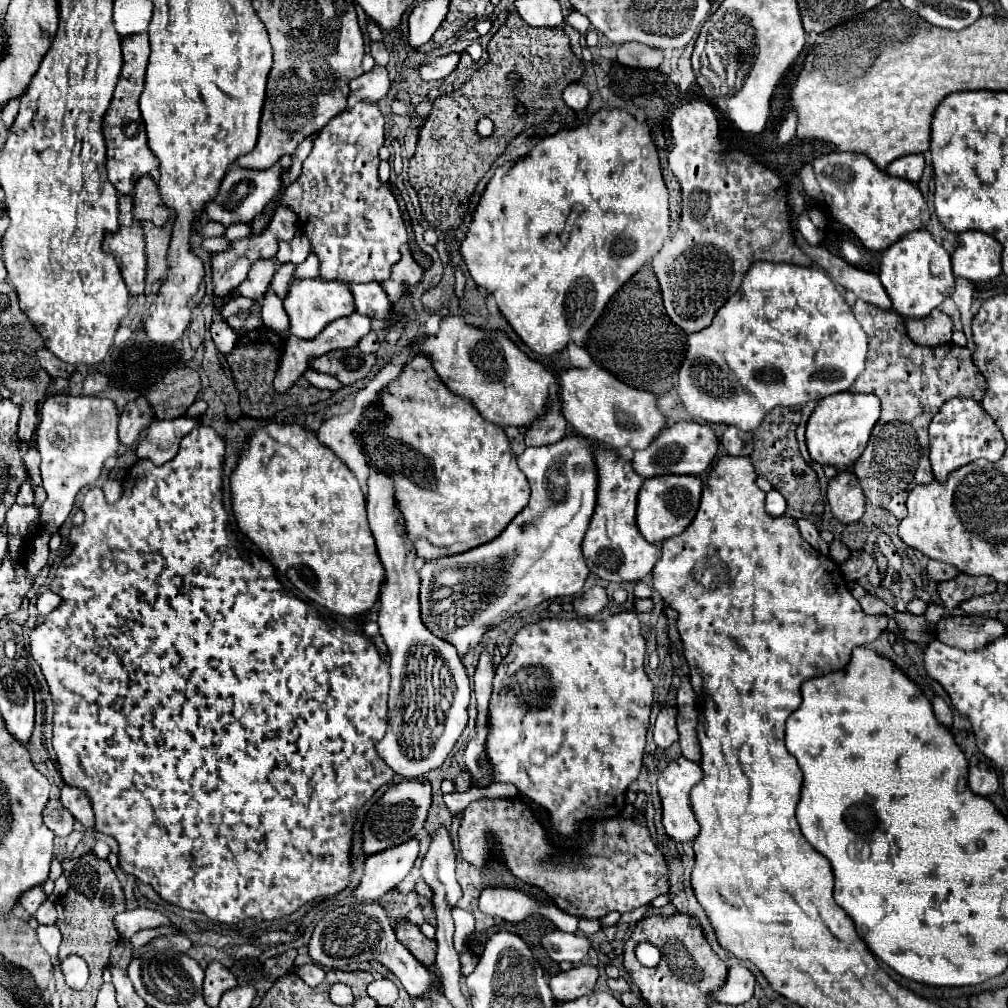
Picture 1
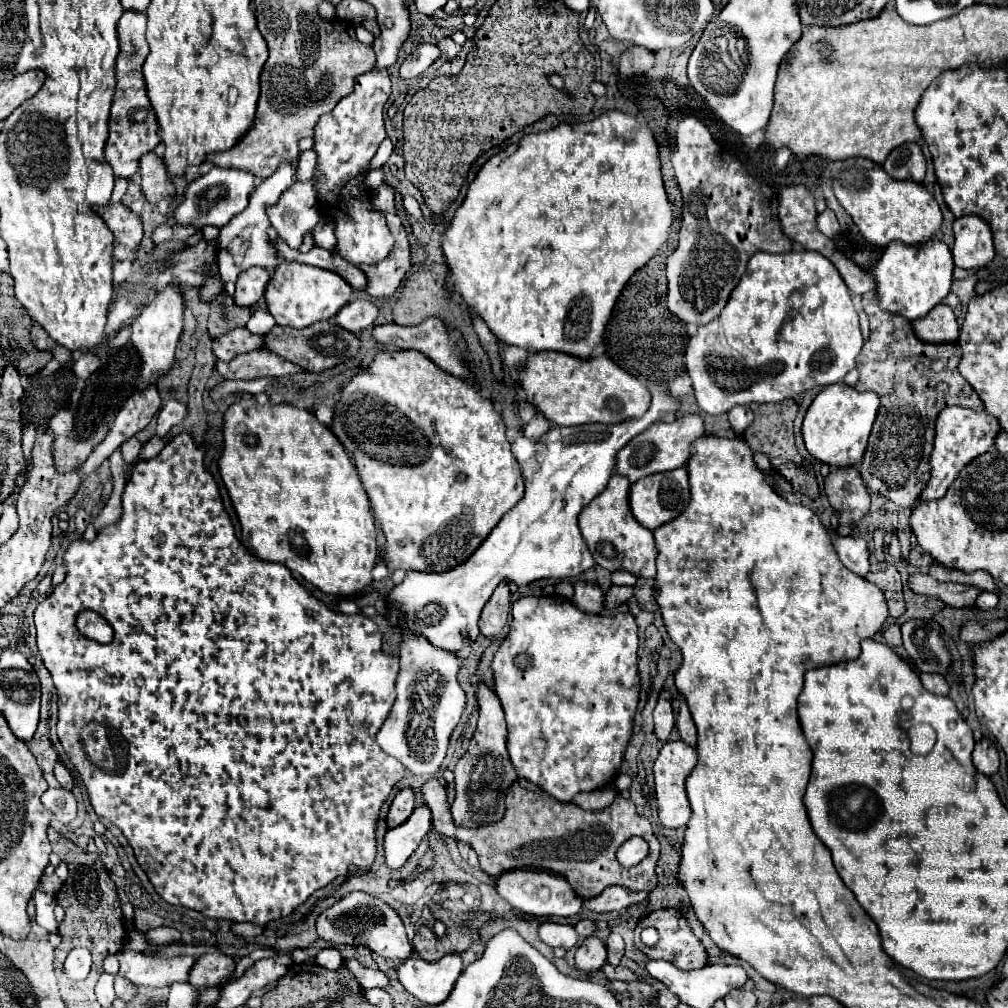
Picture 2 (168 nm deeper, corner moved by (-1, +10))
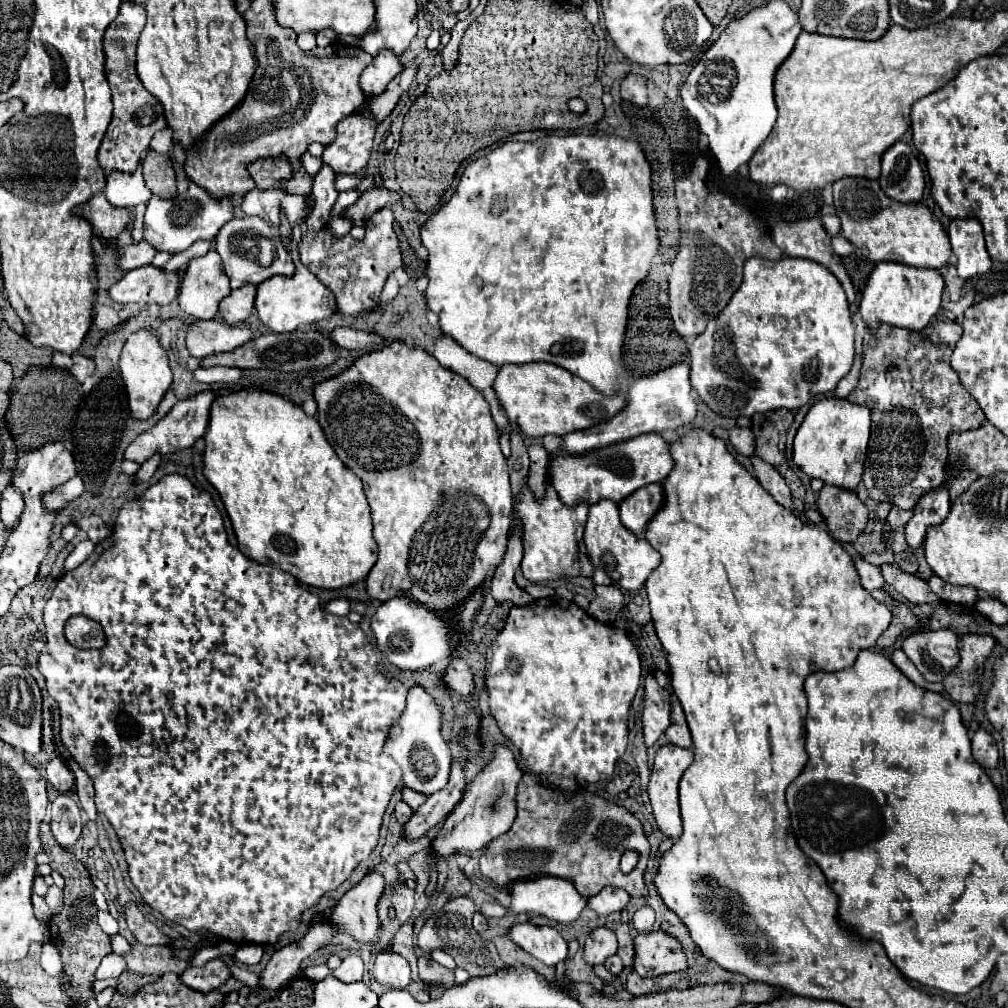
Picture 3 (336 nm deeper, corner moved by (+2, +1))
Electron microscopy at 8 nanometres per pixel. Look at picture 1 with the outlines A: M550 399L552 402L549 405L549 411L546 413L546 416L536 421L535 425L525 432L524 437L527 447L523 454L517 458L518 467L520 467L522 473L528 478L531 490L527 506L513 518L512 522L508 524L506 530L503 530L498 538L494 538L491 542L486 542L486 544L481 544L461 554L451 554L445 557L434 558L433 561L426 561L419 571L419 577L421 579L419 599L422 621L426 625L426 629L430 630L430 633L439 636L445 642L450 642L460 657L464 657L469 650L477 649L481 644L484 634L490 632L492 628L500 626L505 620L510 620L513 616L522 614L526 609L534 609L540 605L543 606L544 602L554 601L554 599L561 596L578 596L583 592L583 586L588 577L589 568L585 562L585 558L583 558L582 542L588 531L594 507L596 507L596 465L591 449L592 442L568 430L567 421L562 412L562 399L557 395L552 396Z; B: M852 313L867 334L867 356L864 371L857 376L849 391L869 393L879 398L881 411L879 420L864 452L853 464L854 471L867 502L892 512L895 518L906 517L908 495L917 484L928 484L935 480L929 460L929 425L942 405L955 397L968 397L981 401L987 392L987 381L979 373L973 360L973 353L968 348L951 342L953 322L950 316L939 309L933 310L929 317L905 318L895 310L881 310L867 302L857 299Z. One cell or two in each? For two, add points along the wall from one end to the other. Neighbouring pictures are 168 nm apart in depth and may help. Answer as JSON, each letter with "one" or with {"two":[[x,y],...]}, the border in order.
{"A":{"two":[[569,431],[555,442],[527,447]]},"B":{"two":[[905,318],[906,333],[914,341],[923,345],[937,345],[950,341]]}}

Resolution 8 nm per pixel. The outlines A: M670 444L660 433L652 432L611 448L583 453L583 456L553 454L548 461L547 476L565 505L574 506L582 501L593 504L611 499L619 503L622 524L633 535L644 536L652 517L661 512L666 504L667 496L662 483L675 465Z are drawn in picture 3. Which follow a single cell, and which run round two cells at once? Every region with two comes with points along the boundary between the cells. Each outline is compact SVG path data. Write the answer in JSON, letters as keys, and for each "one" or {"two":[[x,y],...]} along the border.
{"A":{"two":[[661,484],[659,482],[645,484],[628,494],[619,504]]}}

